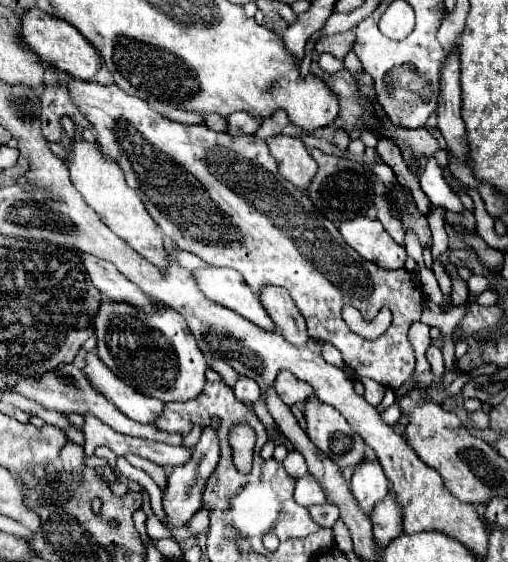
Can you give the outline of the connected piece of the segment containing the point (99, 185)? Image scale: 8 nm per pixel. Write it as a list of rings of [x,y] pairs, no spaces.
[[[84,140],[74,142],[74,146],[66,158],[66,164],[68,164],[70,180],[72,180],[74,188],[84,196],[88,206],[92,206],[96,210],[100,220],[110,230],[114,230],[114,234],[124,238],[142,258],[156,264],[164,272],[168,266],[168,256],[164,250],[162,230],[152,220],[152,216],[146,212],[138,194],[132,188],[128,188],[126,180],[124,180],[124,172],[114,162],[106,160],[102,156],[102,150],[96,144],[88,144]]]

